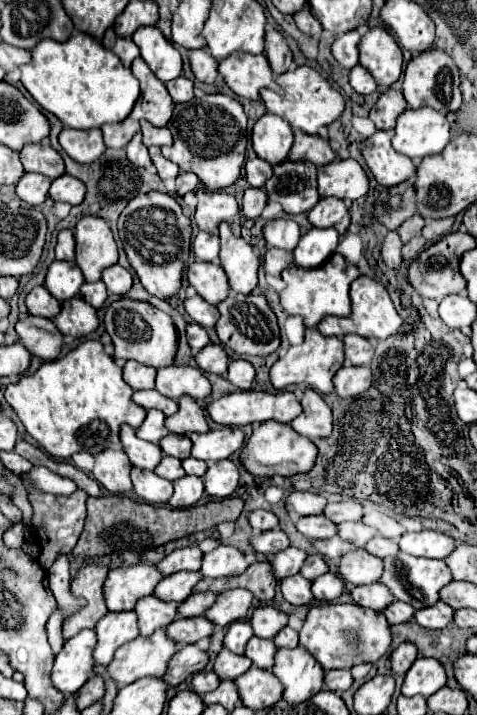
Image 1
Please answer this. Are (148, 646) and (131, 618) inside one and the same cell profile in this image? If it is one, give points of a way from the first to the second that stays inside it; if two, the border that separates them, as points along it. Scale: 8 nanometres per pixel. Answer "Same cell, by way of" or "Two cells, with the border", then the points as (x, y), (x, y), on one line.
Two cells, with the border (106, 666), (109, 666), (109, 663), (113, 660), (117, 649), (140, 636)

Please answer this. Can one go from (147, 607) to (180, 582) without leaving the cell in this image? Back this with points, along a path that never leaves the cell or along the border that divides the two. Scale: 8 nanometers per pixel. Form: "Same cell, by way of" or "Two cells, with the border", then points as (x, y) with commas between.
Two cells, with the border (153, 594), (155, 597), (157, 597), (157, 599), (161, 599), (161, 601), (175, 602), (180, 604)

